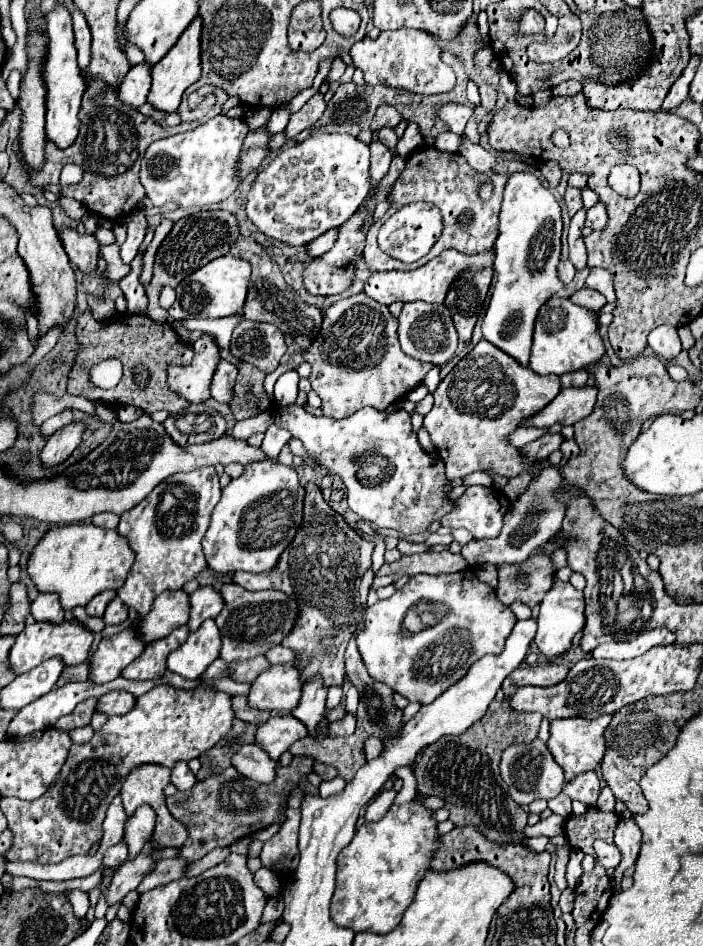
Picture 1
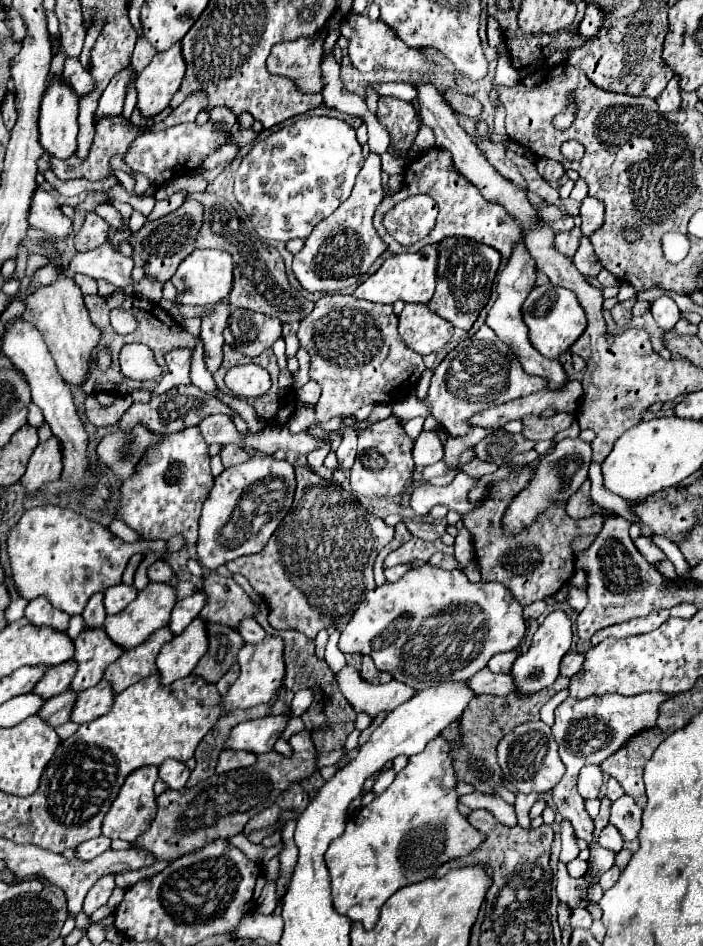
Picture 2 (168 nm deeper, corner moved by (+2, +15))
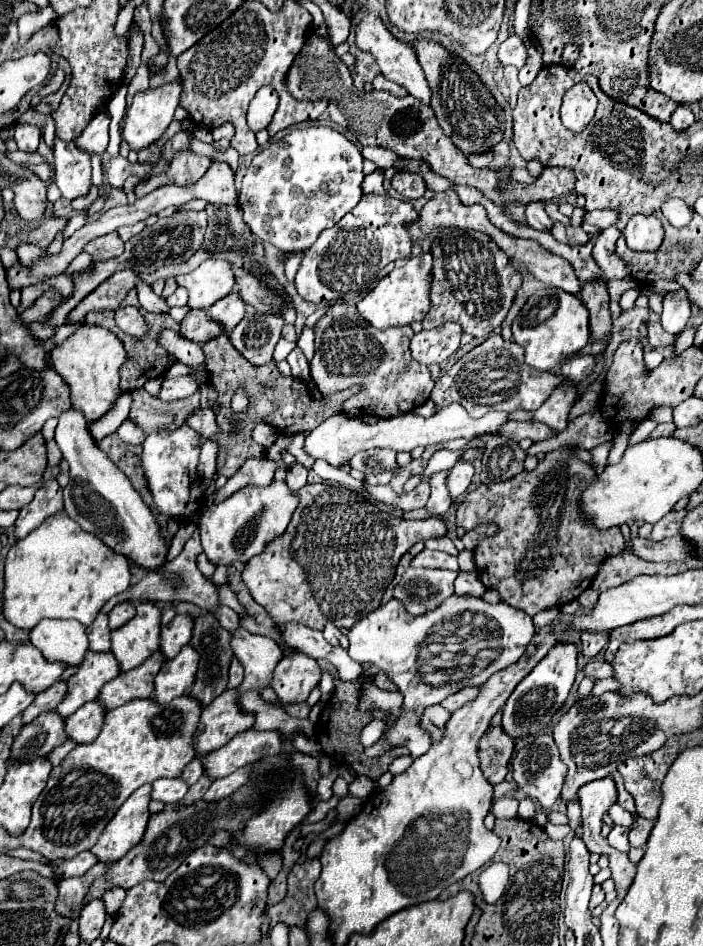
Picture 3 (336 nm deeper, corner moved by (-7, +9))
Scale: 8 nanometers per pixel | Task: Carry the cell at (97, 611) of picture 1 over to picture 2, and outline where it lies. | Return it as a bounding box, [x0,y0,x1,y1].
[83,593,107,627]

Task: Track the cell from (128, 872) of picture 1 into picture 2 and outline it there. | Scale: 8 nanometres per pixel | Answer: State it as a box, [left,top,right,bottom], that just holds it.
[83,873,117,915]

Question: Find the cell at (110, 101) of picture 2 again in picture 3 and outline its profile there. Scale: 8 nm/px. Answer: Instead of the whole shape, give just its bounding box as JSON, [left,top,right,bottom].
[74,113,110,155]

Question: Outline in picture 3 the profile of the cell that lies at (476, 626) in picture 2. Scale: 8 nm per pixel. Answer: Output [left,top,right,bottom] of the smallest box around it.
[348,595,534,759]

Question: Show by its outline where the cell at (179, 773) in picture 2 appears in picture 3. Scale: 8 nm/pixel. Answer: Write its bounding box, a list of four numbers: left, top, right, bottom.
[152,779,188,805]

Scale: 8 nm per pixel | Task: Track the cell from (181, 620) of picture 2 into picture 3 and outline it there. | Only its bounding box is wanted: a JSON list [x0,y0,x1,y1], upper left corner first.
[160,615,192,659]

